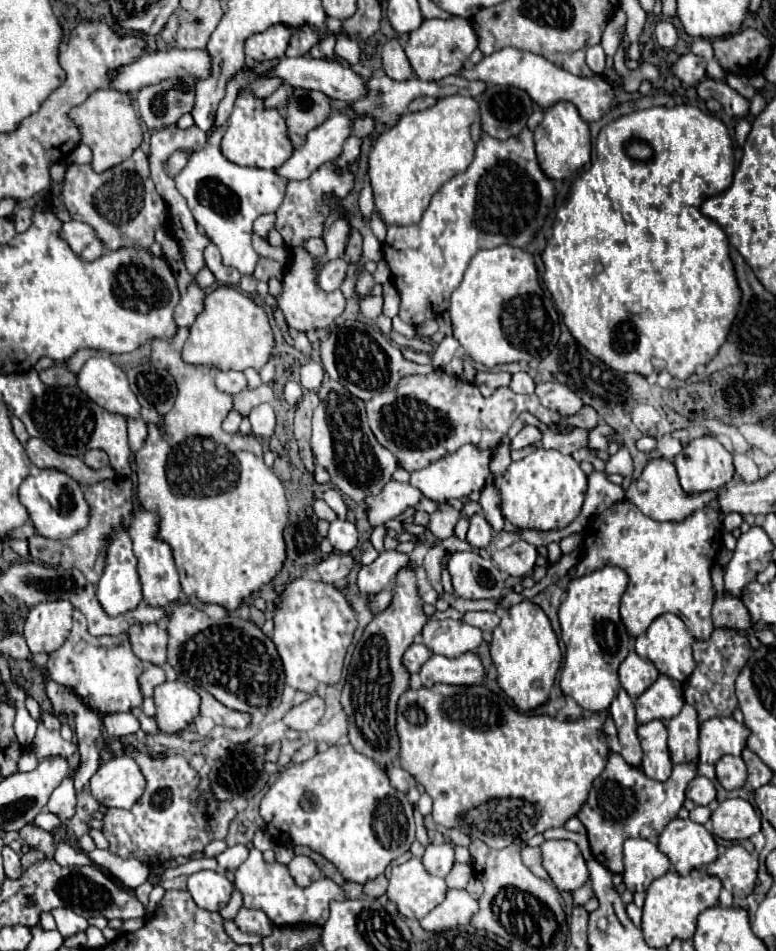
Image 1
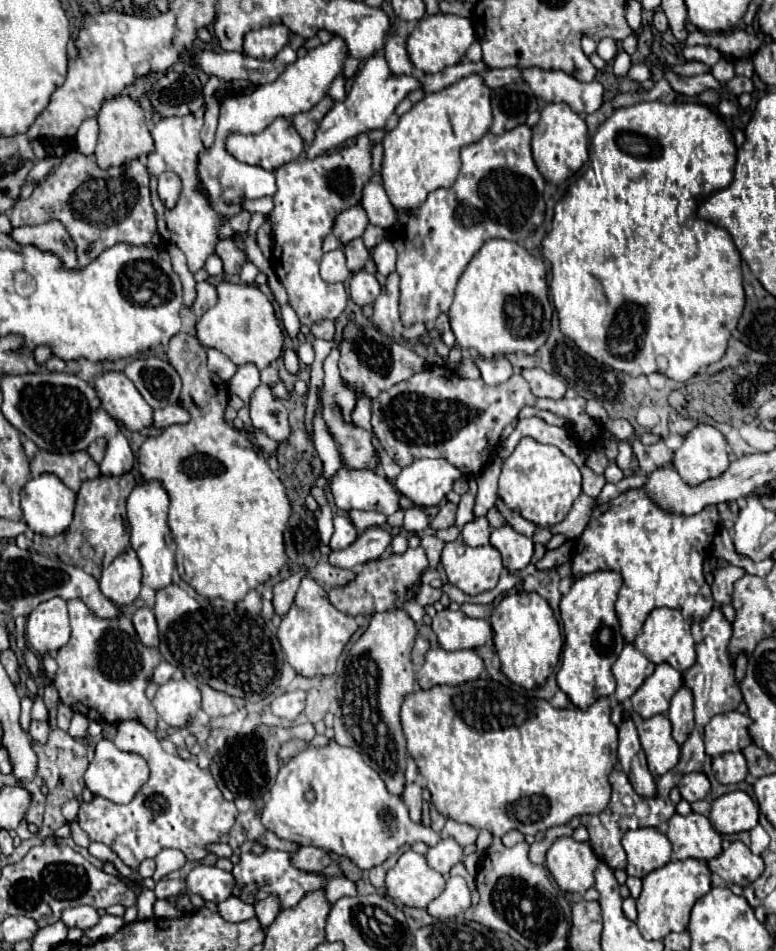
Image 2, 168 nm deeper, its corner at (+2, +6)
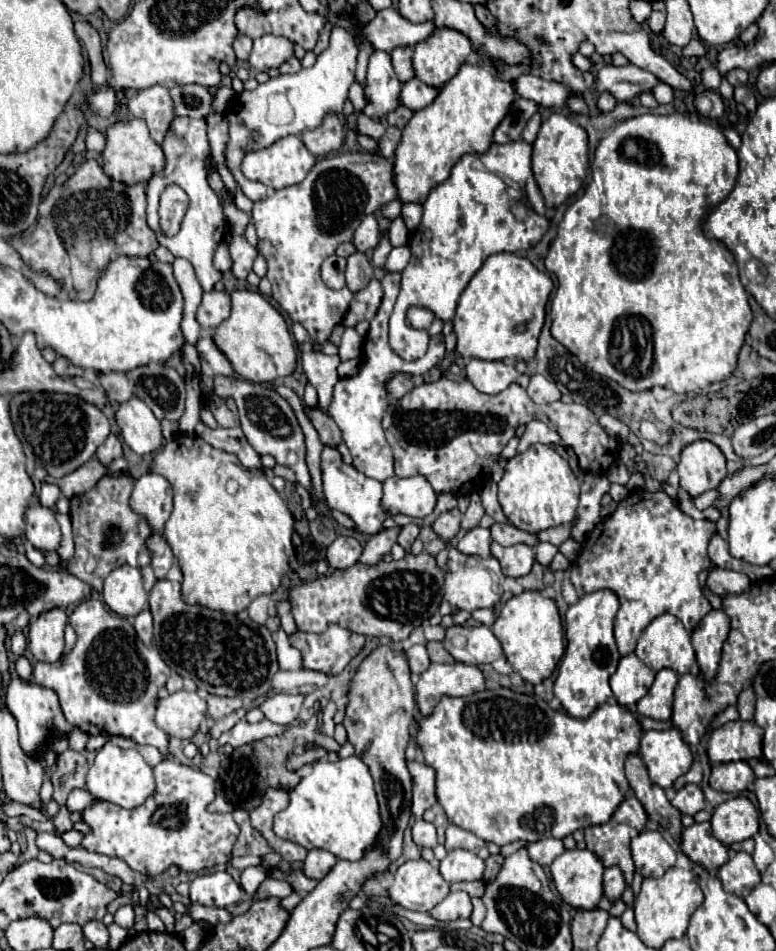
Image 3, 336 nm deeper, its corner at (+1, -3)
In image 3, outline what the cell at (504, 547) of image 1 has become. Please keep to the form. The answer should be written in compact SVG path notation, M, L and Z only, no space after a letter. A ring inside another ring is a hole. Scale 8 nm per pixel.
M496 541L492 543L492 555L500 561L504 575L508 577L522 577L528 575L534 563L534 549L528 545L512 545L502 547Z

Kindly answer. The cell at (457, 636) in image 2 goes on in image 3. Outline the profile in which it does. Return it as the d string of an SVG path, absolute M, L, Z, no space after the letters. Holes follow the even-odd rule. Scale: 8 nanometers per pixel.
M454 625L446 629L444 647L456 661L470 665L492 663L504 655L500 641L486 625Z

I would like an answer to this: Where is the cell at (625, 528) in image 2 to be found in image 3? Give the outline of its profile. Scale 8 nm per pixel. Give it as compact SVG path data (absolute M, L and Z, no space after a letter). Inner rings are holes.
M638 489L632 491L628 499L620 501L618 509L610 517L602 519L588 535L588 539L582 543L578 559L570 567L570 581L576 587L578 595L586 595L586 587L608 587L612 593L618 595L620 609L618 619L614 621L614 637L620 655L628 655L636 649L638 637L654 617L662 613L672 613L684 623L686 631L692 631L700 623L700 619L712 609L698 585L698 573L712 565L708 561L706 547L714 533L716 525L712 521L696 521L688 517L666 493L650 493L646 489Z

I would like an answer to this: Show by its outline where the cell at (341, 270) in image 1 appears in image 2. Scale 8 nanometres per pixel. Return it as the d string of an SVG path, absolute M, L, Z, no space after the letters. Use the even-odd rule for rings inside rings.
M341 248L323 254L321 260L321 278L325 282L345 282L351 276L347 264L345 264L345 254Z

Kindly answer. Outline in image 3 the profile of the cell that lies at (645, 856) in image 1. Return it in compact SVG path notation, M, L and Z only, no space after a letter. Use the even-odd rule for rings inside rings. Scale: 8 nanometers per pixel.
M642 831L632 839L632 857L642 877L662 877L666 869L676 865L676 851L660 831Z

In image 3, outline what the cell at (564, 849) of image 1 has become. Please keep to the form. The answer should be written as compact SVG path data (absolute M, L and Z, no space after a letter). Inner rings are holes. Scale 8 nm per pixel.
M588 849L562 853L550 865L560 897L576 909L596 909L602 899L602 861Z

